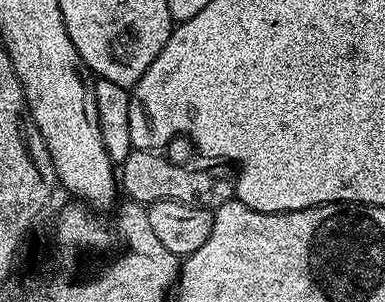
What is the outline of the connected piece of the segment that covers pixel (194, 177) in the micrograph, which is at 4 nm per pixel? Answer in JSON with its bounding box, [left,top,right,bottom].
[118,150,234,210]

